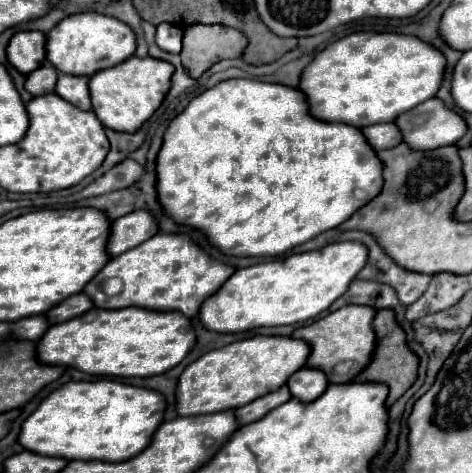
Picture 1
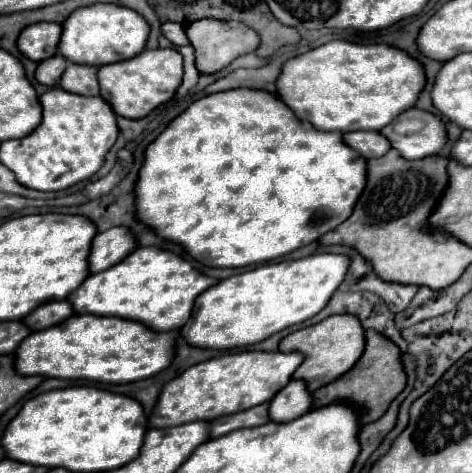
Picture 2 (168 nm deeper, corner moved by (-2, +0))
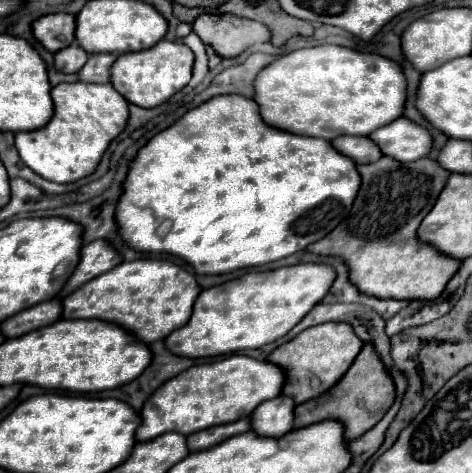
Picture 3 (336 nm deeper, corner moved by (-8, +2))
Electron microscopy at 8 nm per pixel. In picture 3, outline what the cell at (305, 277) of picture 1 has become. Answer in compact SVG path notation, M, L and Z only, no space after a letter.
M298 264L278 270L248 272L224 286L202 290L188 324L166 338L166 348L184 358L210 358L260 348L286 336L330 290L336 274L324 264Z

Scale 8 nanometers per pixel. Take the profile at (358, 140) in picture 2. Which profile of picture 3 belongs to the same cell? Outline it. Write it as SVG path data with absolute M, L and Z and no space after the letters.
M338 136L336 140L332 140L332 146L356 164L370 164L382 156L376 144L372 144L372 140L368 140L366 136Z

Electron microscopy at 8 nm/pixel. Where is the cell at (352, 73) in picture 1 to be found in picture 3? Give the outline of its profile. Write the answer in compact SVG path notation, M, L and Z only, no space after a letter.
M314 46L294 50L260 70L254 80L254 102L260 106L260 116L266 124L276 126L278 130L298 134L298 136L312 136L334 140L336 136L370 136L376 128L390 124L392 120L400 118L404 112L406 102L406 78L402 68L378 54L362 54L342 46Z

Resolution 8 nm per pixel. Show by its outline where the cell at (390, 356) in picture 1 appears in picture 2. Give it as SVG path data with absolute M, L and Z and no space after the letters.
M366 330L366 350L356 366L342 378L314 392L314 408L326 406L334 400L346 400L360 410L360 422L370 424L378 420L390 406L390 402L406 388L406 372L400 356L400 348L376 330Z

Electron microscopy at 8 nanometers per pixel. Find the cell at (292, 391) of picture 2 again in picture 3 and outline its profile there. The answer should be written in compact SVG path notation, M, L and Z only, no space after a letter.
M276 396L272 400L266 400L250 414L252 432L268 438L280 438L288 434L292 430L292 420L294 404L292 400L288 400L288 396Z

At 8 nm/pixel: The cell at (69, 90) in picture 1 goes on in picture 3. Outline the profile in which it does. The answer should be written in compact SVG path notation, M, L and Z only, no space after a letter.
M90 54L84 68L78 72L82 82L94 82L94 84L106 84L110 82L110 68L118 54Z

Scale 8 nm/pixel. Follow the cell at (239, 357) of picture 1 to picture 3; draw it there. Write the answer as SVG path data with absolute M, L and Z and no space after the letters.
M230 356L212 364L192 366L148 396L140 410L142 424L136 430L136 442L154 440L164 432L180 432L188 436L216 424L248 418L258 404L280 394L280 384L284 384L280 368L272 368L272 364L248 356Z

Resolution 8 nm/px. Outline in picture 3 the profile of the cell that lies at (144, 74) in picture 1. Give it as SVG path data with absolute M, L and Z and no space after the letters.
M160 40L156 46L140 52L120 54L110 70L110 80L118 88L118 92L136 106L154 108L166 102L172 94L182 90L192 78L194 52L182 42Z

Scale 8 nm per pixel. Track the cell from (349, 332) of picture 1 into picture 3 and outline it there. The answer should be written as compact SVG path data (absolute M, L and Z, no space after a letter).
M318 324L316 328L308 328L300 332L294 340L278 346L268 356L268 362L280 366L286 372L286 382L280 394L292 396L294 404L298 406L330 390L350 368L360 348L362 348L360 338L354 336L352 328L348 328L346 324Z

